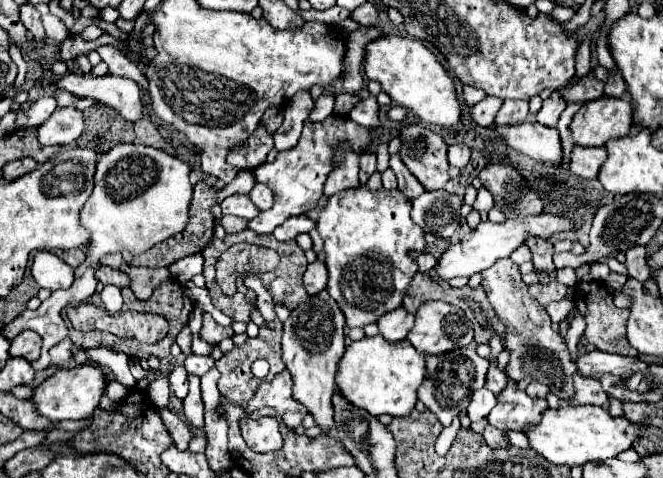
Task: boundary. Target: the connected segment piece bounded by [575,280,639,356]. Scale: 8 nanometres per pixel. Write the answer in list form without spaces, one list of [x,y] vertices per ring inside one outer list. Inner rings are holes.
[[[577,282],[575,286],[575,306],[583,314],[587,328],[585,328],[585,338],[597,348],[597,350],[607,350],[607,352],[617,352],[617,354],[627,354],[627,356],[637,356],[639,352],[629,346],[625,338],[625,326],[629,318],[629,308],[621,310],[613,304],[613,294],[605,288],[603,282]]]

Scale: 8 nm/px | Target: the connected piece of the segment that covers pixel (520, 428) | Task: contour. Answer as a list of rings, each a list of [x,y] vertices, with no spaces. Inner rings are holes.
[[[509,380],[509,386],[497,396],[497,406],[487,416],[489,424],[499,430],[525,432],[527,426],[535,426],[547,410],[547,400],[529,398],[525,392],[517,390],[517,382]]]

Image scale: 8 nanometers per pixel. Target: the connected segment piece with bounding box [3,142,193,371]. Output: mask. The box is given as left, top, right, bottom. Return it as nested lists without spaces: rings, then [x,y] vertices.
[[[117,144],[101,154],[93,180],[93,194],[79,214],[81,226],[91,234],[91,242],[85,250],[85,262],[75,268],[73,286],[53,292],[37,310],[25,310],[13,322],[9,322],[3,332],[3,336],[9,340],[25,328],[41,334],[40,358],[31,363],[35,371],[50,365],[49,348],[69,336],[69,328],[61,318],[61,310],[73,302],[87,300],[97,290],[93,272],[103,256],[123,250],[131,252],[133,256],[143,254],[151,246],[167,240],[171,234],[181,232],[187,224],[189,202],[193,194],[193,186],[189,182],[189,166],[163,150],[145,144]]]

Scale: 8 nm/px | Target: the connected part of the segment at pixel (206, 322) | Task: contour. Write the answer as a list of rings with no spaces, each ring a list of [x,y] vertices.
[[[203,318],[203,328],[199,332],[199,338],[201,340],[205,340],[209,344],[217,344],[217,342],[221,342],[227,336],[233,336],[233,330],[231,328],[219,326],[213,318]]]

